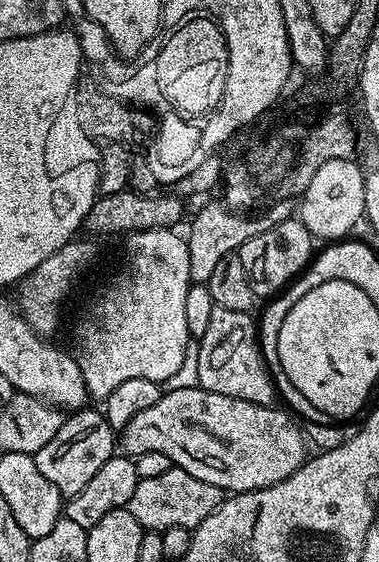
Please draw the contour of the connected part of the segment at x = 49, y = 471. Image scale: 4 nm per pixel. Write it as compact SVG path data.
M86 407L70 412L63 427L55 431L51 443L46 443L39 452L32 454L39 472L45 476L62 495L68 499L79 495L83 487L98 473L99 467L115 455L115 430L107 423L100 408Z

